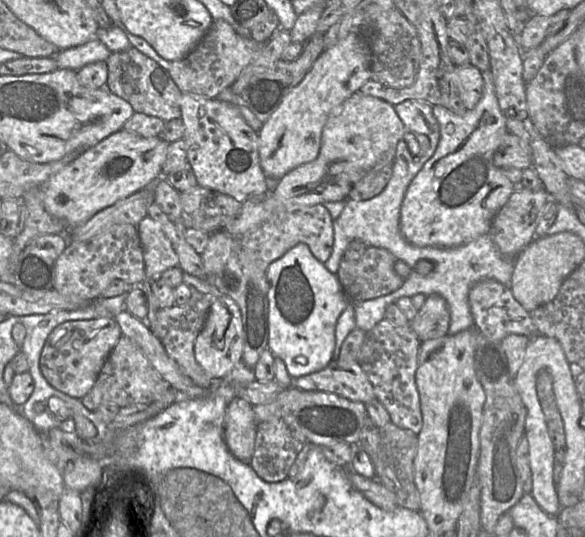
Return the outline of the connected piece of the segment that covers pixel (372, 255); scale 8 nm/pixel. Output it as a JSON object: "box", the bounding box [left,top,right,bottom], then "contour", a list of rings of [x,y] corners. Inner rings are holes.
{"box":[335,246,405,303],"contour":[[[370,246],[356,259],[341,259],[335,273],[350,303],[387,295],[405,282],[394,270],[398,259],[388,250]]]}

